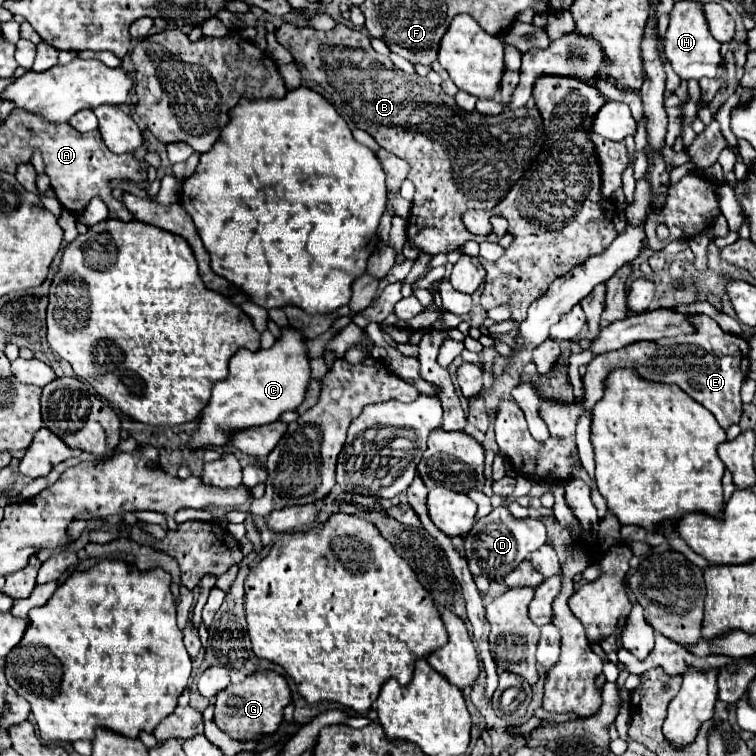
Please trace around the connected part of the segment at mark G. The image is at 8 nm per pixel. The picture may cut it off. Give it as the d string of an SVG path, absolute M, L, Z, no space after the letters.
M266 670L246 676L240 684L230 684L214 702L214 722L216 726L236 740L256 740L264 734L274 734L282 722L284 708L290 704L290 688L284 676Z

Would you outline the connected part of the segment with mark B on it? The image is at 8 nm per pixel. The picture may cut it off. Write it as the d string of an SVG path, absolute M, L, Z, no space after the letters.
M284 24L276 32L276 40L288 48L288 52L294 58L296 68L302 74L304 82L316 82L322 88L332 88L330 96L340 108L342 116L346 116L356 128L366 130L382 148L396 154L398 158L406 160L410 164L408 180L416 186L414 202L412 202L412 214L408 218L408 240L414 242L420 250L430 254L440 252L452 252L464 246L468 240L482 242L480 236L470 234L462 224L462 214L466 210L492 210L516 184L516 180L524 174L526 168L530 168L532 160L538 156L538 150L530 150L530 118L540 118L538 110L528 108L516 108L516 110L504 110L498 116L482 116L480 112L466 112L458 108L456 100L440 86L430 84L426 78L420 76L408 76L400 72L390 58L374 52L364 50L372 54L358 54L358 50L346 50L346 48L364 48L370 46L368 36L346 28L338 24L330 32L318 32L314 28L300 28L294 24Z

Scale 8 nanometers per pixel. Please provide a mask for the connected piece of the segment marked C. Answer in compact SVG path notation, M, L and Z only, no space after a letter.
M282 330L282 338L268 350L238 350L230 358L230 376L212 386L212 396L202 408L200 424L188 442L190 450L222 448L232 434L254 426L266 426L286 410L296 410L310 384L310 364L306 346L298 330Z

